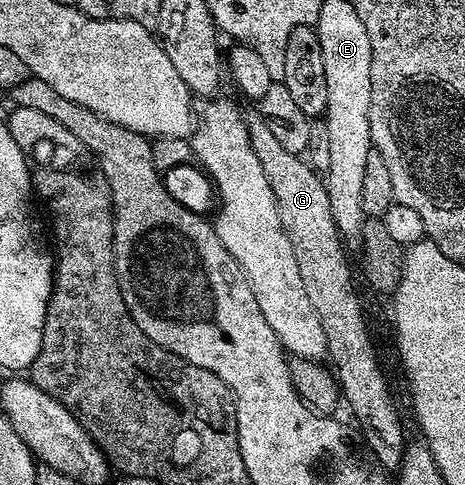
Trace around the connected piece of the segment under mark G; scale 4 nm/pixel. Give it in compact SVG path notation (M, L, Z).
M249 111L246 119L250 142L274 190L286 238L290 238L290 246L294 246L294 258L298 258L298 270L302 273L302 286L306 286L306 295L310 297L310 303L318 313L318 322L322 322L322 331L326 333L327 359L340 381L343 403L346 408L348 404L352 411L351 419L358 425L376 461L385 469L399 469L406 447L404 424L400 421L392 388L380 369L364 308L356 297L356 284L352 281L352 268L348 265L349 253L340 238L338 226L334 226L334 214L330 214L327 183L303 155L280 145L259 111Z

